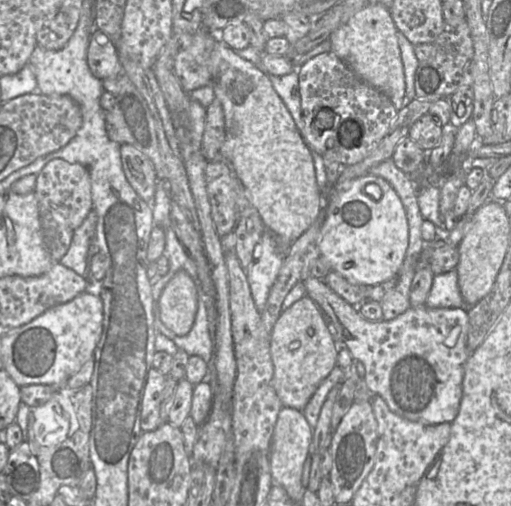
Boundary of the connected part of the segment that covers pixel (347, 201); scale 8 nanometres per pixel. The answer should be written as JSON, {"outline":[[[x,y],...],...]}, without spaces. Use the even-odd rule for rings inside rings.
{"outline":[[[369,174],[335,184],[325,202],[326,217],[319,236],[319,250],[331,270],[353,285],[377,285],[396,278],[408,248],[409,227],[404,206],[391,184]],[[368,184],[379,186],[380,199],[366,194]]]}

